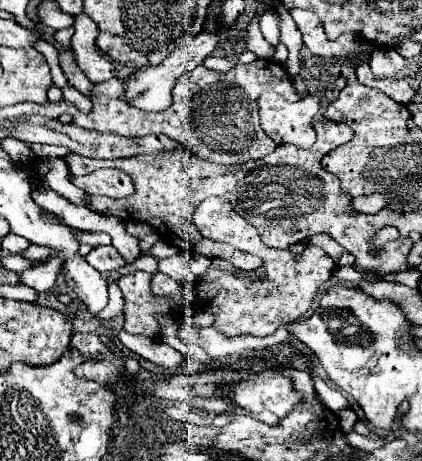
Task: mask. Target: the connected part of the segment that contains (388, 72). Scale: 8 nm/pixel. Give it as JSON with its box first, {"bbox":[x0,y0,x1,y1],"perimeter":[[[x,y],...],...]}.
{"bbox":[369,48,405,78],"perimeter":[[[375,48],[369,58],[369,68],[377,78],[395,78],[405,68],[405,58],[397,50]]]}

